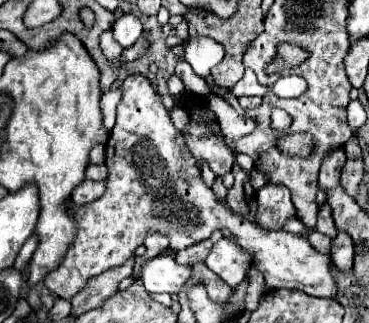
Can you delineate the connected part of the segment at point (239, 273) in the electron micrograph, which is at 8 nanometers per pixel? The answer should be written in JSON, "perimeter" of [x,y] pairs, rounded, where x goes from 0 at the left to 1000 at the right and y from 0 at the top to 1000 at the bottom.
{"perimeter":[[[615,737],[577,755],[566,793],[556,799],[566,836],[577,836],[604,873],[637,892],[659,861],[669,830],[680,824],[680,793],[659,780],[648,762],[621,749]]]}

